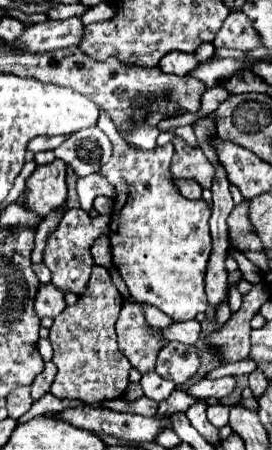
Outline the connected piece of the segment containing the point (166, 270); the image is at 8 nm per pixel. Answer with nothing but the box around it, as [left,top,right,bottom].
[97,108,211,321]

